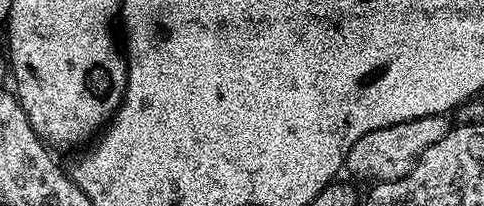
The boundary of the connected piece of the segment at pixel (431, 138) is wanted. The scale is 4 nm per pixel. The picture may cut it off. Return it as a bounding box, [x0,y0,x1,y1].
[345,114,451,183]

